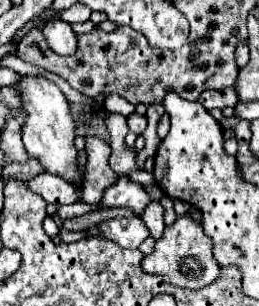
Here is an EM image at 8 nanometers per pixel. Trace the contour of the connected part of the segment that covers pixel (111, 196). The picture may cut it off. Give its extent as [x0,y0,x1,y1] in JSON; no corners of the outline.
[102,177,150,215]

